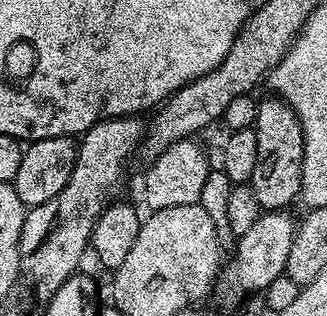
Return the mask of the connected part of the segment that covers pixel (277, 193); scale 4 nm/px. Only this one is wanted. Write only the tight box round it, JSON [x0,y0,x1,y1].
[250,99,303,211]

